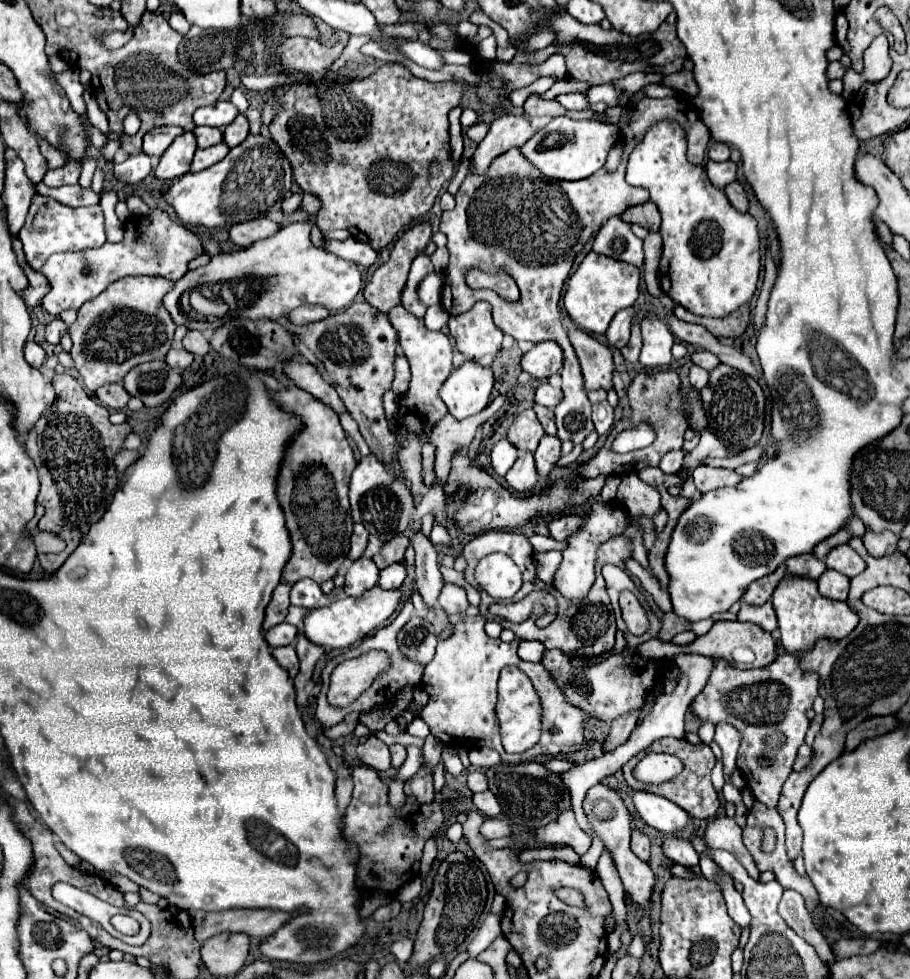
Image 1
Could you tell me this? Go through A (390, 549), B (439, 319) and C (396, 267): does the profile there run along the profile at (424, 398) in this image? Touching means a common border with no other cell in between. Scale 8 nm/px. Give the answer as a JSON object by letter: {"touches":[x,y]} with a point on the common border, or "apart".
{"A":"apart","B":{"touches":[428,328]},"C":{"touches":[394,306]}}

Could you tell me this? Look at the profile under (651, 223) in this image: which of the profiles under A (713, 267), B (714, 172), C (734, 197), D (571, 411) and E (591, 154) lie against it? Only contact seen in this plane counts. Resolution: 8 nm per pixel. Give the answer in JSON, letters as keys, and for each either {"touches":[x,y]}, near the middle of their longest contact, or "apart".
{"A":{"touches":[659,213]},"B":"apart","C":"apart","D":{"touches":[634,205]},"E":"apart"}

